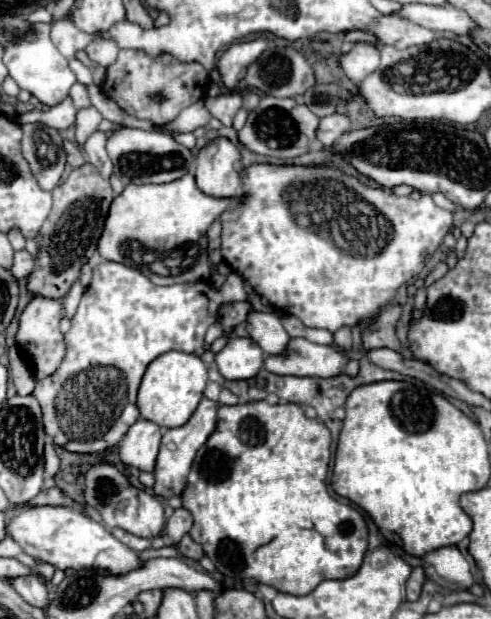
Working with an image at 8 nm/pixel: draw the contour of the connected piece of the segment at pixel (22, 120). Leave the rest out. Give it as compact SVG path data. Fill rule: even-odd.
M67 97L63 99L63 103L55 105L55 107L49 107L45 113L35 113L29 111L29 113L23 113L17 117L17 123L19 125L27 125L27 123L43 123L43 125L49 125L49 127L55 127L55 129L67 129L75 123L75 105L73 101Z

